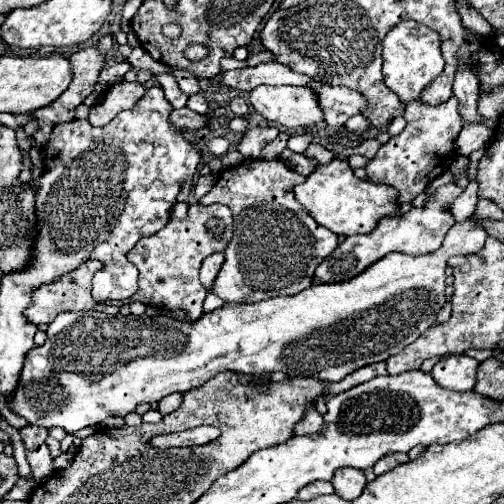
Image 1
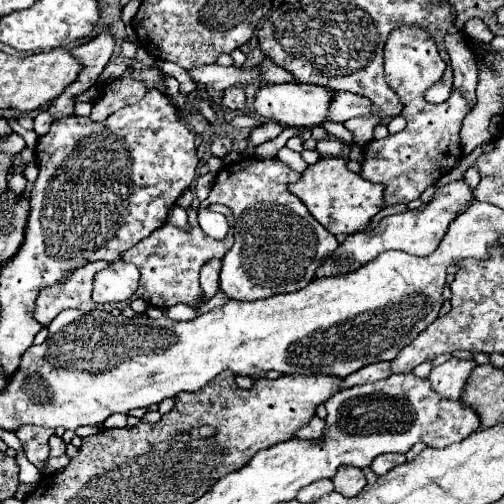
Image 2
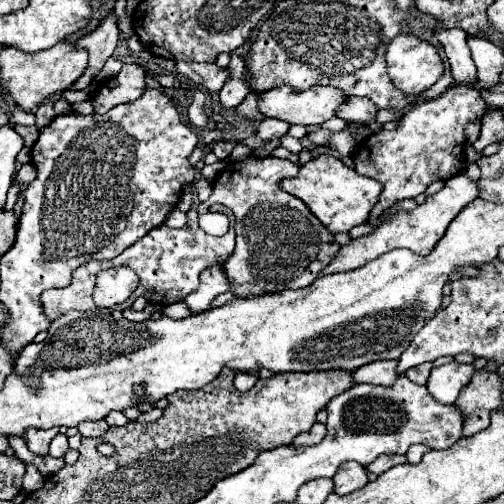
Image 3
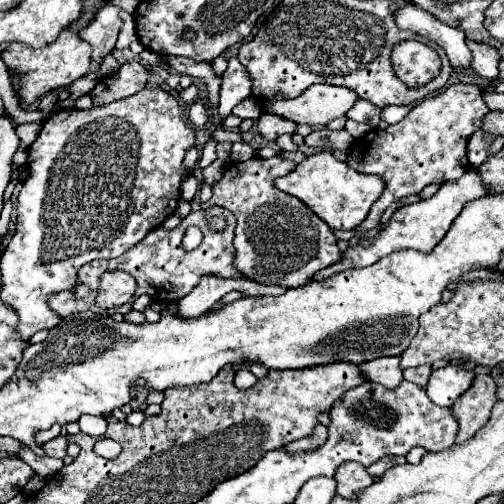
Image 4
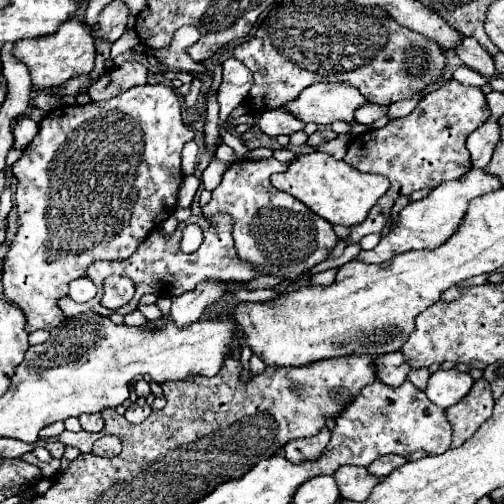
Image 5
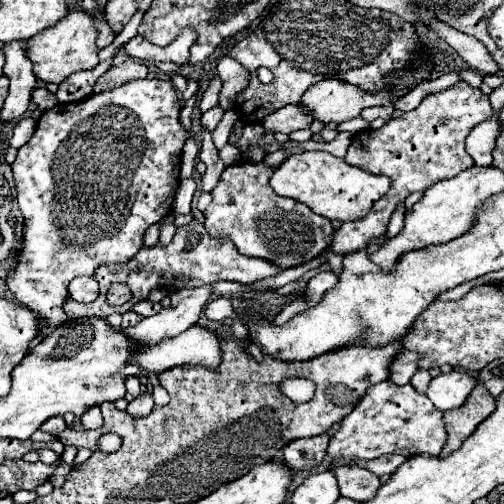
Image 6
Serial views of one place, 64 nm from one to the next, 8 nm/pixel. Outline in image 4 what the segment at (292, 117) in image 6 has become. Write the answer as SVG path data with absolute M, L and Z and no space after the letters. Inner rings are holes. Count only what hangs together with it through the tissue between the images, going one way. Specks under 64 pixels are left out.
M264 112L258 120L258 132L266 140L276 140L282 134L292 134L294 128L296 128L296 124L292 124L290 120L284 120L284 118L268 114L268 112Z

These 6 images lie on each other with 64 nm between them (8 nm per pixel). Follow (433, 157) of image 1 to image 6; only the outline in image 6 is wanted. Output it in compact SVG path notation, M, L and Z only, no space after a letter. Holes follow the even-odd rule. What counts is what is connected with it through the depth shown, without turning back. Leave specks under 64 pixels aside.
M458 82L448 90L428 94L416 110L406 112L400 118L388 120L382 128L368 128L364 132L354 134L344 160L352 162L352 166L364 172L388 176L392 180L392 186L386 196L374 202L374 206L364 218L344 222L342 228L334 232L334 242L330 250L348 254L366 248L372 236L382 236L386 232L390 214L394 212L398 202L404 202L406 196L410 196L412 192L424 192L438 180L452 178L462 170L472 168L474 160L466 152L464 140L472 132L472 128L484 122L488 116L492 116L488 96L482 94L480 88L472 88L466 82Z

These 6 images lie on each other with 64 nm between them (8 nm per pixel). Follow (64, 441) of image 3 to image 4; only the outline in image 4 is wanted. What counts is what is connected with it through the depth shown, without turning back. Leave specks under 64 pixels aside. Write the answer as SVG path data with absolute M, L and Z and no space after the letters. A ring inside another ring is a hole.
M60 434L60 436L56 436L54 440L50 440L50 442L44 446L44 450L46 450L48 456L64 458L64 456L66 456L66 446L68 446L68 440Z

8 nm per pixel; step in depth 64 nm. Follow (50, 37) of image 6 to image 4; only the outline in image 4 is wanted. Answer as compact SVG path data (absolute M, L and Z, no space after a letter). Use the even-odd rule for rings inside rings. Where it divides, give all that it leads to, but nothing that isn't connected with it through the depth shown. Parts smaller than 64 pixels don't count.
M66 28L50 46L32 50L24 48L24 44L8 44L8 48L2 52L2 60L10 72L10 80L18 80L18 96L22 106L30 106L36 100L40 100L46 92L70 86L74 80L82 78L90 68L90 52L92 48L88 42L82 42L78 34L74 34L70 28Z

